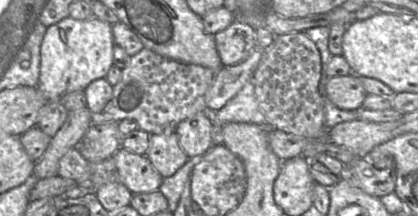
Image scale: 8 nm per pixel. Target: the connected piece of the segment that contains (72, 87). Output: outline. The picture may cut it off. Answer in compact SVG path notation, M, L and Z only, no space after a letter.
M70 16L47 28L42 45L37 88L48 101L60 101L67 93L83 90L94 80L105 78L113 65L115 46L112 25L97 19L76 20Z

